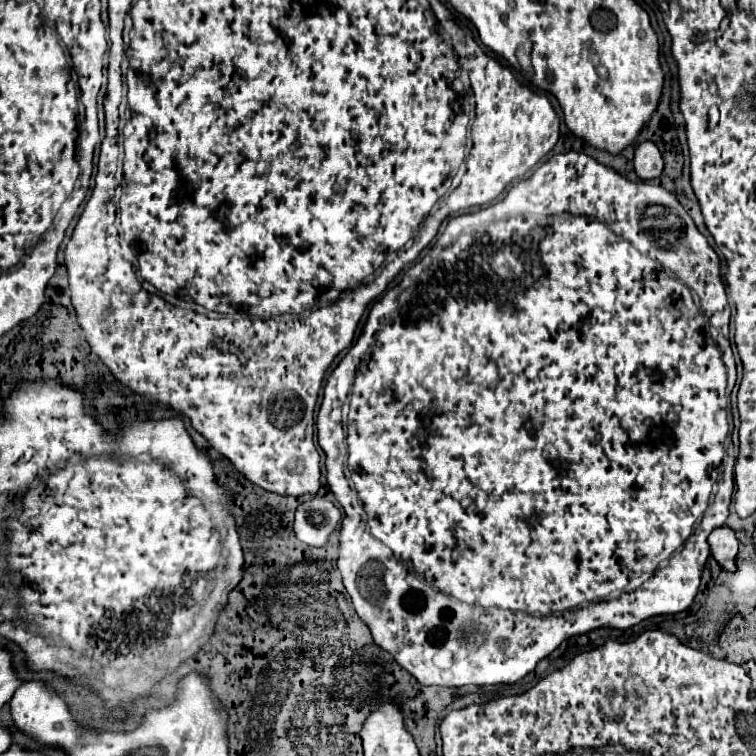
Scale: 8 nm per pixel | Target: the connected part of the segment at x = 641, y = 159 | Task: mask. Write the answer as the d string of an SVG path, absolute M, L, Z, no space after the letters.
M649 140L641 142L635 150L635 158L633 158L633 164L635 164L635 172L645 178L645 180L651 180L651 178L657 178L661 176L663 172L663 158L661 158L661 152L657 150L657 146Z

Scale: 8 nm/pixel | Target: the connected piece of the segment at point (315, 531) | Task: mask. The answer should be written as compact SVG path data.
M315 496L299 502L295 512L295 534L309 546L323 546L339 522L339 508L325 496Z

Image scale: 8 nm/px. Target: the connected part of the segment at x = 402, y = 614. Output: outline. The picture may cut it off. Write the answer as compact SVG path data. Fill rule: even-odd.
M567 152L567 154L553 156L543 166L539 166L529 178L513 184L503 200L499 200L499 202L475 212L475 214L461 214L461 216L451 218L445 232L437 238L435 246L431 246L427 250L427 254L405 272L399 286L395 286L393 290L387 290L387 294L383 294L383 298L373 304L357 344L353 348L349 348L345 358L329 374L325 390L323 390L323 402L321 402L321 408L319 408L319 414L317 414L317 442L325 452L325 468L327 468L325 478L327 478L331 494L335 496L335 500L345 510L345 518L343 518L343 524L341 524L341 530L339 530L339 560L337 560L337 566L339 566L339 570L343 574L343 584L345 584L349 596L351 596L351 602L353 602L359 618L369 626L375 644L381 646L383 650L387 650L389 654L393 654L393 658L425 686L513 684L513 682L521 680L525 674L529 674L537 666L537 662L543 660L545 656L549 656L565 638L585 634L585 632L589 632L593 628L601 628L601 626L625 630L625 628L631 628L631 626L635 626L641 620L651 618L651 616L677 614L677 612L687 610L693 604L693 598L695 598L699 582L701 582L703 566L705 566L705 562L709 558L707 536L711 534L711 530L725 524L725 520L729 516L731 494L734 493L735 487L734 464L737 456L733 453L735 448L733 448L733 442L731 442L731 430L733 428L729 426L729 420L727 420L727 410L729 410L729 402L731 402L729 394L737 378L736 364L729 339L729 326L725 326L725 322L730 324L730 318L731 309L727 304L725 286L723 286L721 274L719 274L719 256L707 244L707 238L695 228L693 218L685 212L685 208L679 204L679 200L669 190L665 190L663 186L657 186L657 184L651 184L651 182L635 184L635 182L623 178L621 174L617 174L613 168L599 164L597 160L593 160L587 154ZM711 326L721 326L721 334L717 338L719 346L711 344L711 330L715 330ZM349 392L351 392L351 408L349 408L349 416L347 416L346 442L341 408L343 408L343 402L347 400ZM346 461L357 494L353 494L353 488L351 488L349 480L345 478ZM715 482L717 482L717 494L715 494L713 502L709 504L711 486ZM405 508L415 508L415 522L409 516L405 518Z

